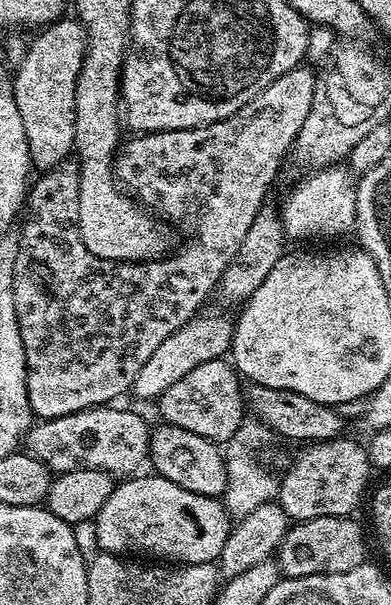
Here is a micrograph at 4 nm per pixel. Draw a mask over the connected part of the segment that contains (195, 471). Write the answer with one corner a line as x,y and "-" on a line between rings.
166,423
154,426
151,429
149,461
150,464
155,464
154,472
158,476
177,483
177,487
185,487
185,491
222,498
227,489
227,462
224,450
216,442
201,435
193,435
193,431
185,431
181,427

